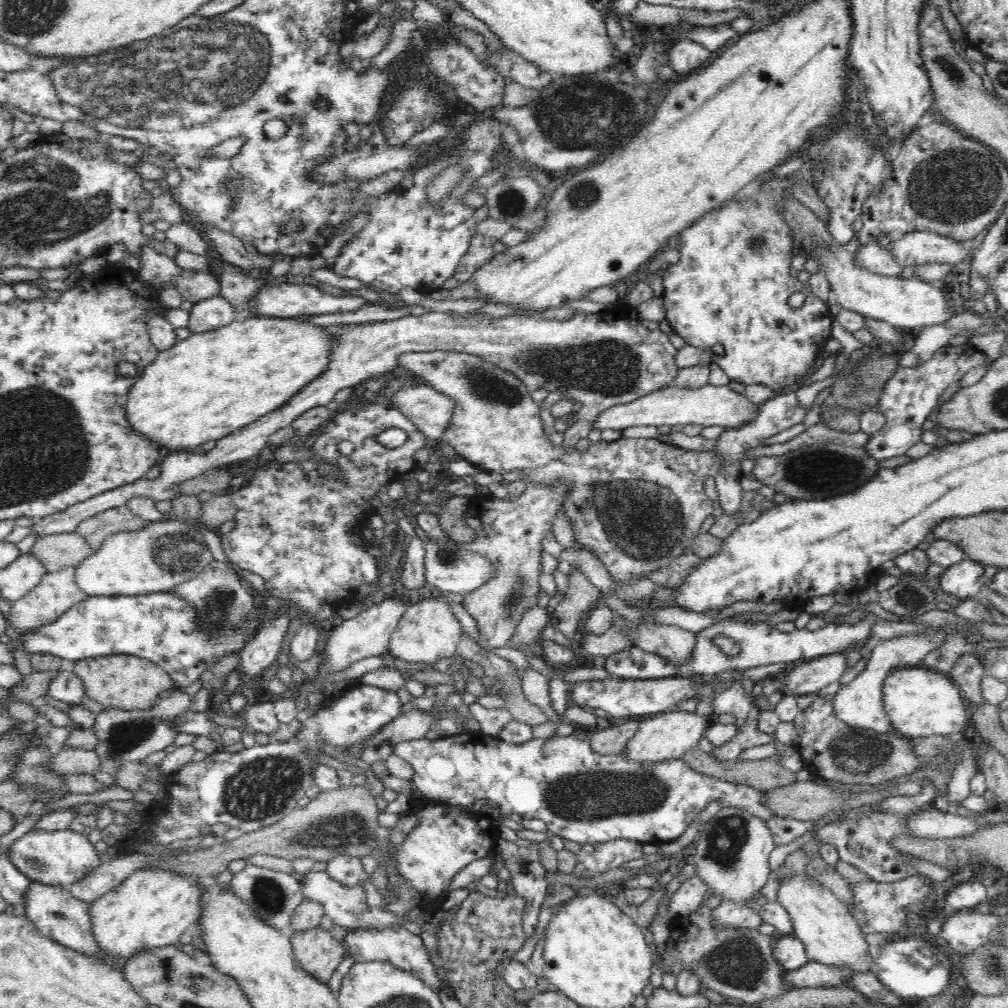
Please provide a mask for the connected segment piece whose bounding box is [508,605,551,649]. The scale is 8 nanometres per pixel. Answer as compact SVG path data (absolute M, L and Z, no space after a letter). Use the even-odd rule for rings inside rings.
M536 605L526 610L508 646L518 649L522 648L524 644L533 645L536 640L540 639L540 633L549 626L550 622L551 614L548 613L548 609Z

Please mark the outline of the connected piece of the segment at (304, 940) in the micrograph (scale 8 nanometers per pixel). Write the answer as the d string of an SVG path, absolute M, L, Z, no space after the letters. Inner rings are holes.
M320 926L290 934L297 963L323 983L328 983L338 964L348 956L344 944Z

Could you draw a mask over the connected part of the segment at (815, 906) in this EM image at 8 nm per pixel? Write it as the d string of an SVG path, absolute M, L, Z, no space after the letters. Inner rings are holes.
M797 876L797 878L784 881L778 894L779 904L782 904L789 913L793 923L793 937L802 942L806 948L809 962L818 962L824 965L849 968L851 972L866 972L873 969L873 959L869 954L858 922L850 913L846 904L843 904L828 888L821 887L821 883L814 876Z

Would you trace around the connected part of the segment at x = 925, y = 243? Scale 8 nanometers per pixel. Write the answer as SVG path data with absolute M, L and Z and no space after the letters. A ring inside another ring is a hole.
M914 231L888 244L896 264L902 268L918 265L955 265L972 258L962 242L932 231Z

